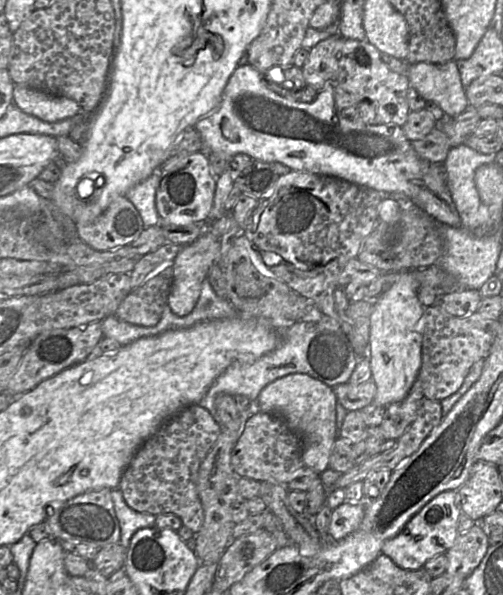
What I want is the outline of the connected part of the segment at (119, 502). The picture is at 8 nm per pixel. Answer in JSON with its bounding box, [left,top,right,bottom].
[111,489,156,549]

